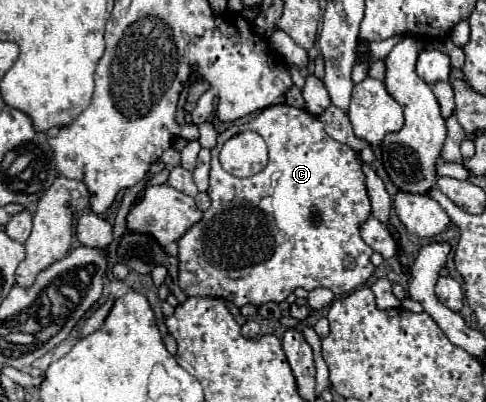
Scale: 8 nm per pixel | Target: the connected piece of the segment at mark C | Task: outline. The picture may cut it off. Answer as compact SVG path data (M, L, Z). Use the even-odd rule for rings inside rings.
M274 105L260 111L258 117L242 125L232 125L220 133L218 145L212 149L208 195L212 201L210 209L204 211L202 219L192 225L188 233L178 241L178 281L186 295L218 299L224 297L236 307L248 303L258 307L268 301L284 301L296 287L306 291L324 287L334 295L344 295L364 285L374 273L374 265L370 261L374 249L366 245L358 233L358 223L366 221L372 213L358 153L326 135L322 123L304 109ZM242 131L256 131L264 137L266 145L272 145L272 159L264 171L246 179L232 177L220 167L218 161L222 145ZM314 211L320 215L318 225L312 225L310 221Z

